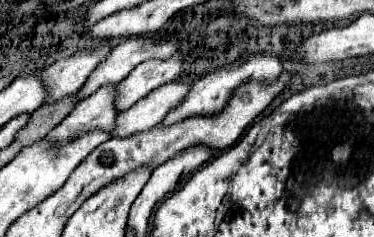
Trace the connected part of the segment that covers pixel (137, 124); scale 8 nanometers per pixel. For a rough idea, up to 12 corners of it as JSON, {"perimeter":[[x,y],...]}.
{"perimeter":[[168,82],[116,116],[112,138],[154,128],[186,96],[190,82]]}

